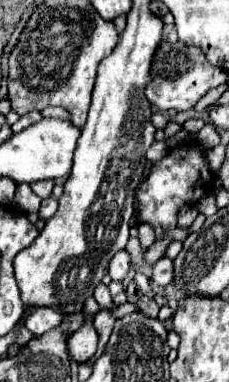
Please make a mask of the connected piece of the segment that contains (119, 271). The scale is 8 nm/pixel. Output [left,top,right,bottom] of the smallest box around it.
[108,251,130,281]

